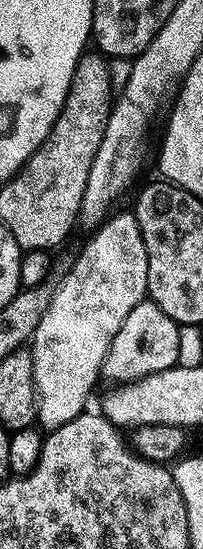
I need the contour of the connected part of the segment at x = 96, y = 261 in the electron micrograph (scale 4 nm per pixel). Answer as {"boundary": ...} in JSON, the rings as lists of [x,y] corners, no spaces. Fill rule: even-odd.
{"boundary":[[[126,209],[121,215],[109,214],[89,235],[92,236],[85,241],[80,256],[65,273],[60,288],[53,290],[52,301],[30,340],[37,396],[37,424],[47,432],[61,428],[67,421],[84,413],[88,395],[97,379],[99,381],[101,378],[105,355],[118,329],[131,309],[143,302],[148,294],[146,245],[143,244],[142,231],[133,212]]]}

